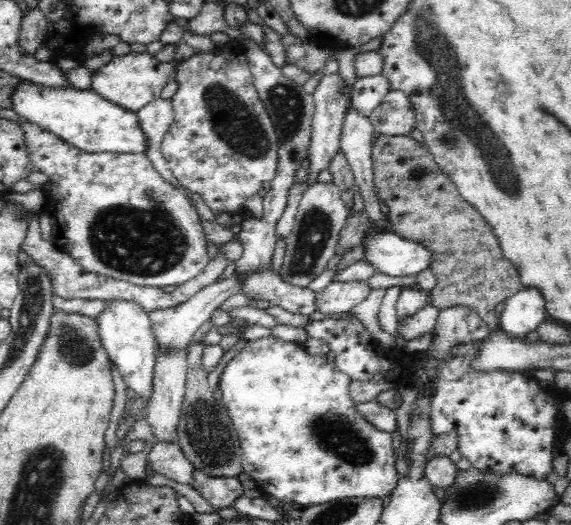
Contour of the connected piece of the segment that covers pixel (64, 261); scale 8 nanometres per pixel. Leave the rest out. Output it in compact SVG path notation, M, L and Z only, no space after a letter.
M33 217L25 235L25 240L20 246L20 249L33 260L33 263L46 271L46 275L51 280L51 289L59 297L63 299L81 298L84 300L101 299L103 301L109 300L123 300L128 302L138 303L145 312L153 311L153 309L165 309L173 307L187 301L193 294L201 291L206 285L215 283L220 279L224 270L229 265L229 261L220 254L210 261L194 279L186 281L183 285L177 286L172 293L166 293L161 288L156 287L139 287L129 283L128 281L115 280L103 275L98 275L94 272L84 272L84 270L67 254L61 252L54 243L43 239L41 230L39 228L38 217Z

